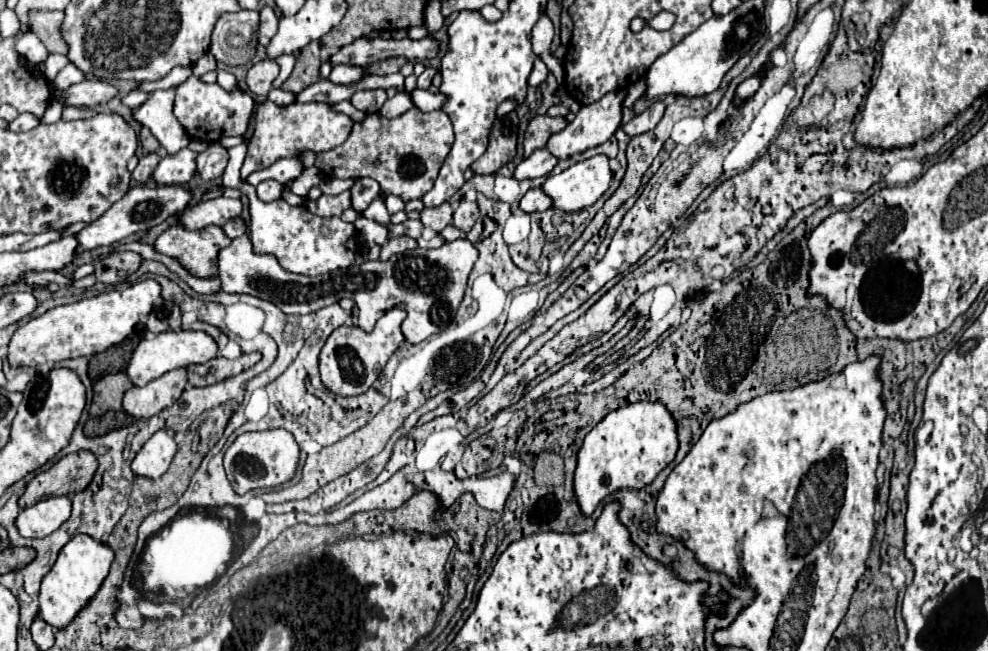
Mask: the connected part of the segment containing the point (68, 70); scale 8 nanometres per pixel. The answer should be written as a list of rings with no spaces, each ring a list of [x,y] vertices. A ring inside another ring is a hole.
[[[68,63],[64,69],[60,69],[60,71],[58,71],[58,75],[56,75],[54,83],[56,83],[60,89],[68,89],[70,85],[80,83],[82,79],[84,79],[84,73],[82,73],[76,65]]]

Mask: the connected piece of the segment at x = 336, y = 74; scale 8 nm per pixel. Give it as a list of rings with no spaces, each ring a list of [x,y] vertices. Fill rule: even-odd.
[[[345,65],[334,66],[328,79],[333,83],[340,85],[348,85],[348,83],[358,83],[360,79],[364,79],[366,69],[360,67],[348,67]]]

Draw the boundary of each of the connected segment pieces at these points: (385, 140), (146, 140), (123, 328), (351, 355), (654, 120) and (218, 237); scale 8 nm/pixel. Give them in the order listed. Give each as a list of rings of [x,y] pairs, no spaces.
[[[414,107],[394,119],[386,119],[380,113],[366,113],[362,121],[354,121],[346,143],[336,149],[318,153],[314,165],[324,177],[372,177],[380,183],[384,195],[396,195],[402,197],[402,201],[410,201],[420,199],[432,189],[452,143],[454,131],[444,111],[422,113]]]
[[[142,127],[142,131],[140,131],[140,143],[144,147],[144,153],[156,153],[156,151],[160,151],[160,143],[156,141],[156,137],[146,127]]]
[[[154,279],[138,281],[124,291],[108,291],[96,297],[80,299],[78,303],[60,305],[44,315],[30,319],[26,325],[18,327],[8,345],[8,363],[16,367],[48,367],[72,357],[88,357],[106,351],[112,345],[122,343],[140,317],[148,315],[154,301],[160,297],[160,285]]]
[[[390,309],[378,319],[372,333],[364,333],[360,327],[354,327],[354,325],[334,329],[326,339],[318,357],[320,379],[326,385],[326,389],[340,397],[358,397],[366,393],[382,373],[392,353],[404,341],[404,335],[400,331],[400,323],[404,321],[404,317],[406,317],[404,309]]]
[[[656,99],[644,113],[640,113],[640,115],[636,115],[634,119],[630,119],[628,123],[624,123],[622,129],[624,129],[624,133],[630,135],[630,137],[642,135],[642,133],[654,129],[654,127],[658,125],[658,121],[662,119],[662,115],[664,115],[664,103],[662,103],[660,99]]]
[[[172,225],[154,241],[154,249],[162,255],[176,257],[194,277],[216,277],[216,253],[228,243],[230,239],[224,233],[194,233]]]

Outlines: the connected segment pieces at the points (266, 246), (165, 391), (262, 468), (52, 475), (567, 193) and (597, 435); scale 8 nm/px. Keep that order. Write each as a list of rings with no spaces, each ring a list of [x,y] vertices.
[[[246,143],[228,149],[230,161],[222,175],[222,185],[240,189],[244,195],[250,197],[250,233],[252,233],[252,247],[256,253],[274,255],[284,269],[290,273],[302,275],[324,275],[336,269],[346,269],[354,263],[354,257],[360,249],[358,233],[352,223],[344,223],[340,217],[322,219],[310,213],[306,207],[292,207],[284,199],[264,203],[256,197],[256,189],[244,181],[240,181],[240,167],[246,157]]]
[[[174,369],[144,387],[132,387],[124,395],[124,411],[136,419],[146,419],[170,407],[186,387],[186,369]]]
[[[268,429],[238,435],[234,443],[224,451],[224,467],[234,491],[238,495],[244,495],[252,489],[272,489],[288,483],[296,473],[298,457],[300,447],[292,433],[288,433],[286,429]]]
[[[76,451],[64,455],[48,471],[38,473],[28,481],[24,495],[18,499],[20,509],[32,507],[44,497],[54,497],[54,495],[72,497],[74,493],[84,491],[90,485],[96,467],[98,461],[90,451]]]
[[[594,155],[578,161],[558,175],[550,175],[542,189],[552,197],[554,207],[562,211],[580,211],[594,205],[610,187],[612,171],[606,155]]]
[[[638,401],[610,411],[584,439],[578,451],[574,491],[584,515],[592,515],[596,505],[618,489],[642,489],[676,457],[678,437],[672,413],[660,401]]]

